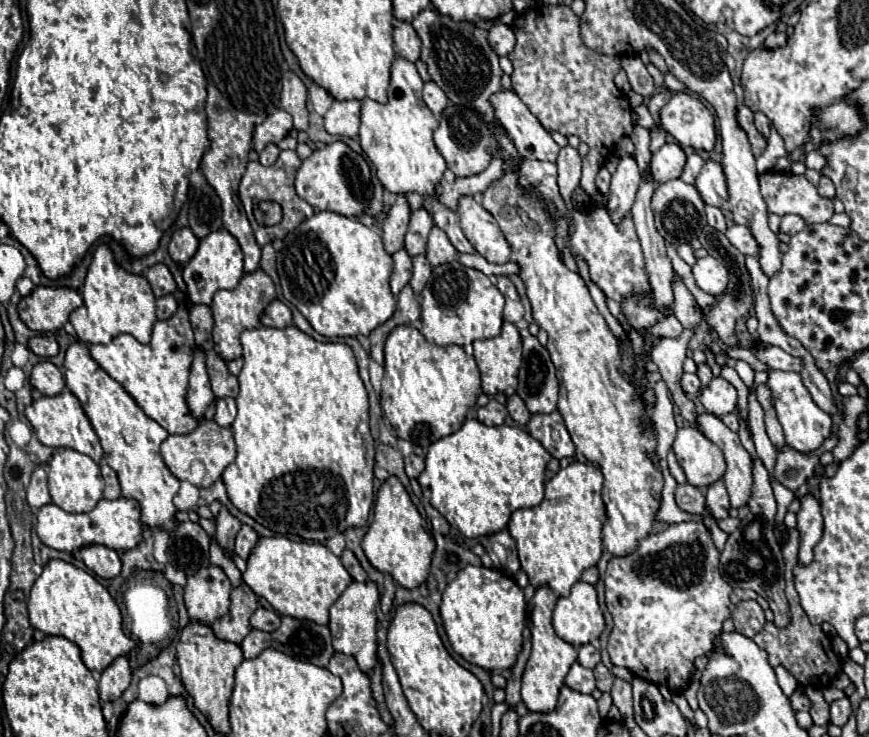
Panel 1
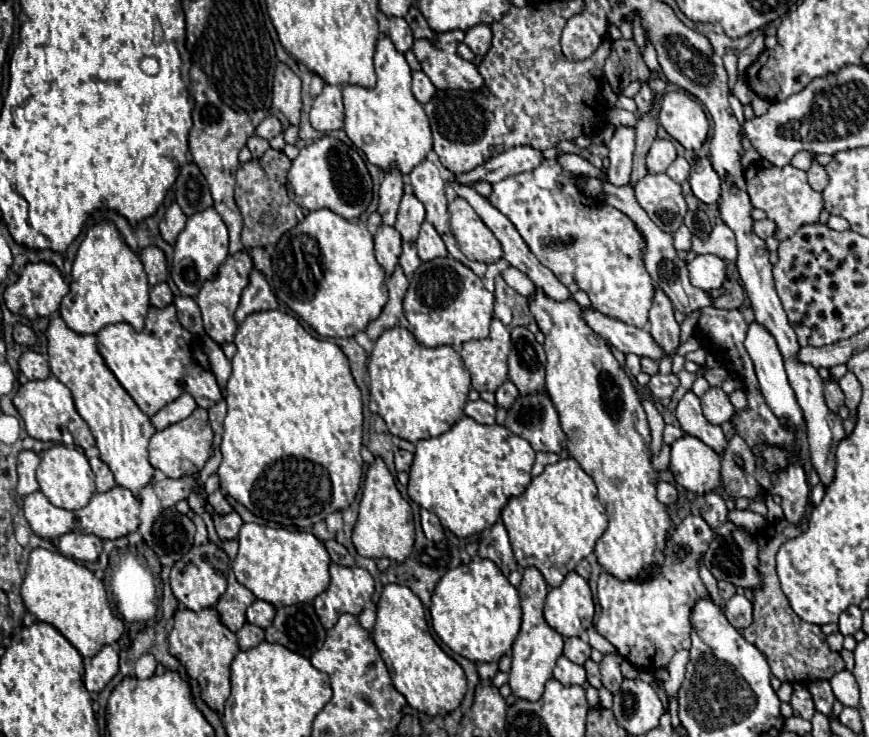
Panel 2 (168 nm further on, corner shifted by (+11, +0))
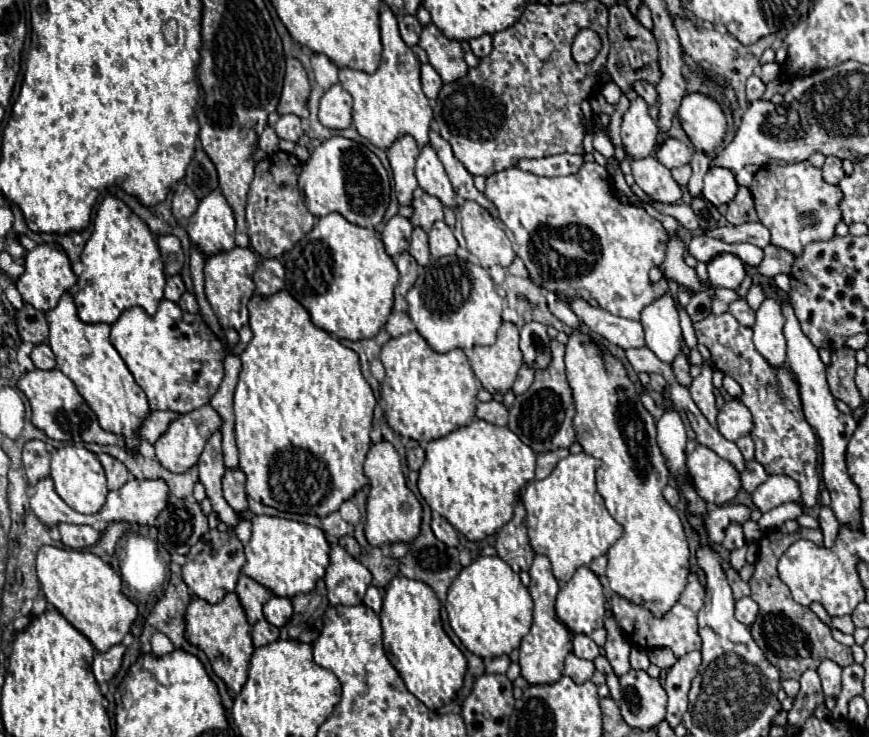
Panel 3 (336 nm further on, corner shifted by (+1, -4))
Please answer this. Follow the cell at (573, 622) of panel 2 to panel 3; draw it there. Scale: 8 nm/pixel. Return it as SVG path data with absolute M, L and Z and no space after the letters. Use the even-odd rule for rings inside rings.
M578 567L570 581L566 581L556 597L556 615L558 619L572 631L572 633L584 633L590 635L594 629L604 627L604 593L600 579L588 569Z

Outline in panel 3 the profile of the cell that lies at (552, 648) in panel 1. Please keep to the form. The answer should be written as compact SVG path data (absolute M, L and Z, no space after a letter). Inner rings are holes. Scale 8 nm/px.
M534 555L534 563L530 567L530 595L534 599L534 623L530 633L520 643L520 667L522 677L530 685L546 685L556 683L564 671L564 657L572 651L572 635L564 623L558 621L554 611L554 601L558 593L558 581L552 575L552 565L544 555Z

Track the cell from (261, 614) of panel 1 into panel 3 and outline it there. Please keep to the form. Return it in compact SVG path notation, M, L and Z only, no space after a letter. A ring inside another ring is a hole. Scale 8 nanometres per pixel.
M272 595L270 601L264 607L266 621L272 623L272 625L276 625L276 627L286 625L286 621L290 619L290 615L292 615L292 601L288 597Z

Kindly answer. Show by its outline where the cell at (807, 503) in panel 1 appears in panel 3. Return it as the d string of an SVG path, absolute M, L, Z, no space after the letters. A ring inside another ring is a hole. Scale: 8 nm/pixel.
M710 313L702 321L694 321L692 325L696 329L698 343L702 343L710 351L716 367L722 373L734 377L742 387L742 395L738 397L738 401L744 403L754 417L754 429L750 437L756 445L756 461L764 465L768 475L784 473L796 479L802 489L804 507L816 505L820 495L818 441L814 429L808 425L802 413L800 389L794 373L786 367L770 367L770 363L756 351L752 343L752 329L740 325L730 313Z

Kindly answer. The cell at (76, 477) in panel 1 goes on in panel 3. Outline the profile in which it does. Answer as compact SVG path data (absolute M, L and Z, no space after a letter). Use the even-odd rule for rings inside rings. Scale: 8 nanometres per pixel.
M68 445L68 447L56 449L52 453L52 461L50 461L50 477L54 479L56 493L64 499L66 505L70 505L78 513L94 515L106 503L108 487L106 487L104 469L102 469L98 457L92 451L88 451L86 447Z

